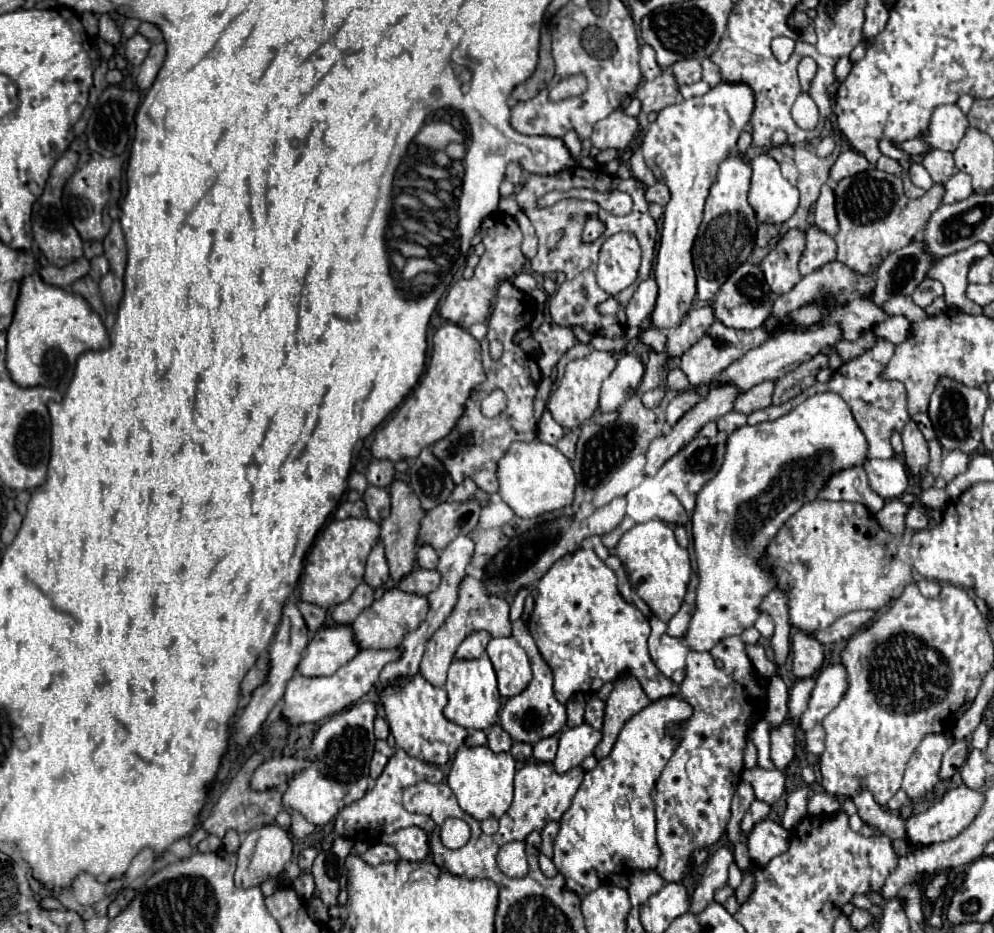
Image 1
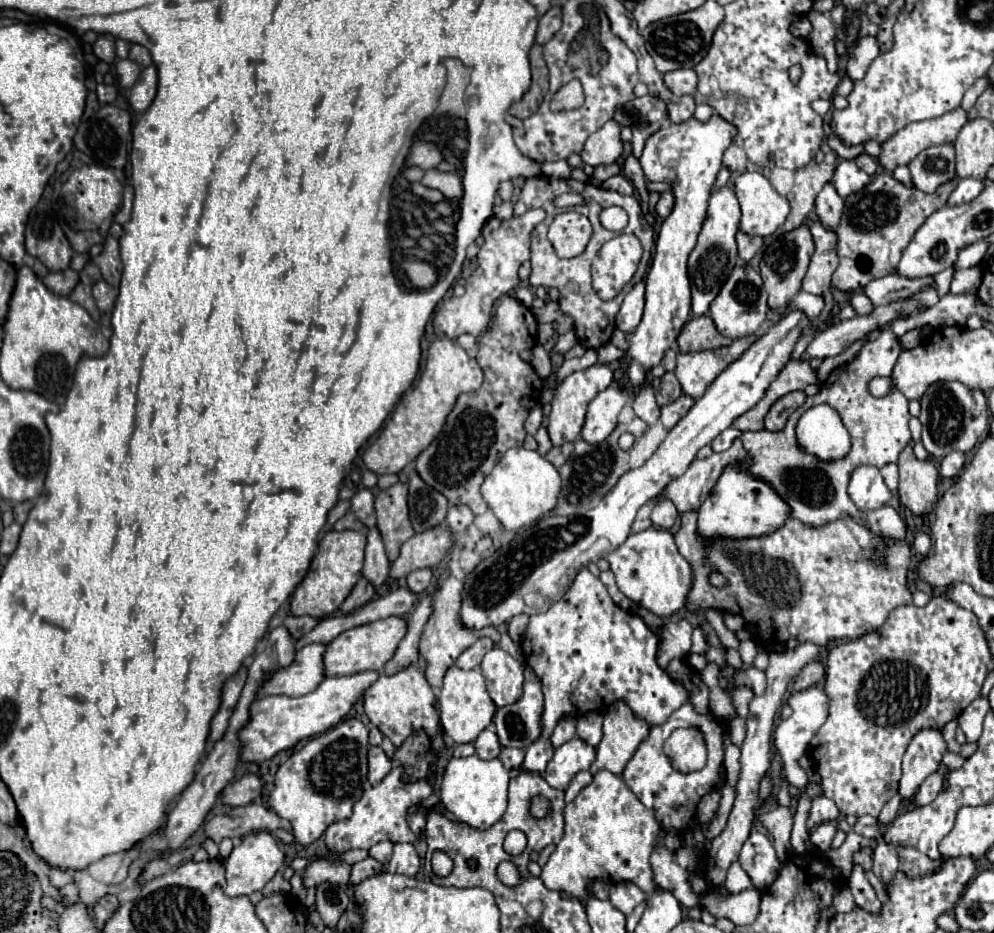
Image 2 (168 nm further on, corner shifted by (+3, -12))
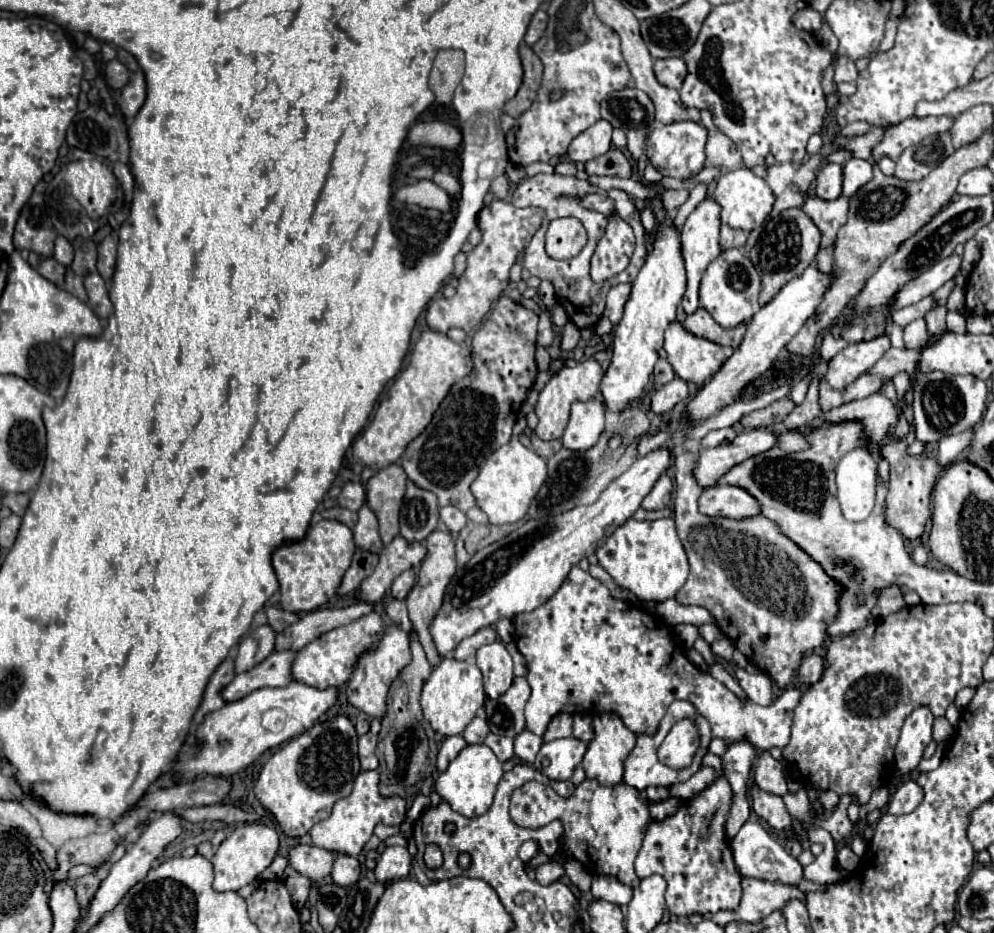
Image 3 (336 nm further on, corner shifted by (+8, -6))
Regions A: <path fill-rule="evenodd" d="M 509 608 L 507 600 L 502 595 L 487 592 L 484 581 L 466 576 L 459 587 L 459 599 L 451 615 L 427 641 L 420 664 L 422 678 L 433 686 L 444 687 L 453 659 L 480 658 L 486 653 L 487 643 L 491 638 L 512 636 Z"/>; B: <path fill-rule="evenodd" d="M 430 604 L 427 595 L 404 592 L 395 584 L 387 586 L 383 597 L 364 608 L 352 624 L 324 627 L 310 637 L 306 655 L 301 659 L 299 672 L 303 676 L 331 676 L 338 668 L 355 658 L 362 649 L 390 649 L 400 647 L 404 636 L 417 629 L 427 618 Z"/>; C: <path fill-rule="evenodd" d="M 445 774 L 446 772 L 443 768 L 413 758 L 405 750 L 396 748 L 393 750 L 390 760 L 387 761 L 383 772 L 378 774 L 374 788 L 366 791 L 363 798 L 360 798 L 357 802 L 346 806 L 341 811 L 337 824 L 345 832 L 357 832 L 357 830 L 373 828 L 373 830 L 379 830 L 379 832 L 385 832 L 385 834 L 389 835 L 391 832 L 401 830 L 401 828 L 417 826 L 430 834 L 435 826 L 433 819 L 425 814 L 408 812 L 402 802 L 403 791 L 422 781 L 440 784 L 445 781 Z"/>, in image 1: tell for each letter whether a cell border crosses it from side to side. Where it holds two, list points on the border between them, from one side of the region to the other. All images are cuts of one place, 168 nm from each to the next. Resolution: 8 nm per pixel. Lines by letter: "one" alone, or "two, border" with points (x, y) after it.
A: two, border (492, 637), (483, 629), (473, 631), (459, 644), (454, 658)
B: two, border (352, 624), (354, 639), (362, 648)
C: one

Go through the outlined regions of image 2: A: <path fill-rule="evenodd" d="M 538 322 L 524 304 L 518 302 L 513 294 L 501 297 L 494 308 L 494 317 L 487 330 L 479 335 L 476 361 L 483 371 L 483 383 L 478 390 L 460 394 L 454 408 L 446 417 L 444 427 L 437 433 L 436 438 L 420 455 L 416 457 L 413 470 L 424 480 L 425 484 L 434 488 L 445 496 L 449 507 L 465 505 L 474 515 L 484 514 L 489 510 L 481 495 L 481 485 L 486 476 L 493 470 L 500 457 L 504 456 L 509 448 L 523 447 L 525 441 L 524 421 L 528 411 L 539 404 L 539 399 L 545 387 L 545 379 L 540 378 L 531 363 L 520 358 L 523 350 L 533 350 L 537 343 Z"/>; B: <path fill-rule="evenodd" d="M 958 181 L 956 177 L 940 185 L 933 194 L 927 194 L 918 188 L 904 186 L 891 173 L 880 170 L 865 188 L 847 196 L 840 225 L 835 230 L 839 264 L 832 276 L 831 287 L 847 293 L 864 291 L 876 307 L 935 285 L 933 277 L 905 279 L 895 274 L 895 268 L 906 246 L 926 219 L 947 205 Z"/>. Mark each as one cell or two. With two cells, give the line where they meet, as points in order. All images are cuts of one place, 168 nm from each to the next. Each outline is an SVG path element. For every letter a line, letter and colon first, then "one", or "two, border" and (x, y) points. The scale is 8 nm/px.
A: one
B: two, border (894, 273), (872, 280), (863, 290)

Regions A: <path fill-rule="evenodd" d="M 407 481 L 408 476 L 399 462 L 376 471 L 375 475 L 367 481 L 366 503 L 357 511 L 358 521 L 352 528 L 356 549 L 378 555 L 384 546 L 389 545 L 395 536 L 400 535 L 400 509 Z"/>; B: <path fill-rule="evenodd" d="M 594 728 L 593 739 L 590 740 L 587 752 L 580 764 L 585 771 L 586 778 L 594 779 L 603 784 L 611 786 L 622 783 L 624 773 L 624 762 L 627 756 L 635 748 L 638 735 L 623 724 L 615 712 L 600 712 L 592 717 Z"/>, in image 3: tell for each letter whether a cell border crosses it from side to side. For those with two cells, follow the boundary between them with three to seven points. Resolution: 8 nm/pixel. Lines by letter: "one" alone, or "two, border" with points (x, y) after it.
A: two, border (366, 503), (377, 520), (379, 537), (384, 545)
B: one

